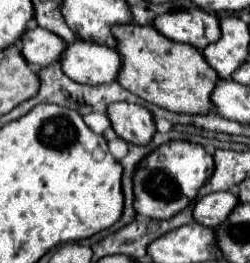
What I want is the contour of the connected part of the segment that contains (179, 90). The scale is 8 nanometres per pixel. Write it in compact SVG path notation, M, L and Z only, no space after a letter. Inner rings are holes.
M135 22L117 24L111 28L111 32L117 40L117 52L121 56L117 82L123 88L137 94L145 102L171 112L197 114L209 112L213 108L209 96L219 76L211 72L197 48L165 38L161 32L155 30L155 26L139 26Z

